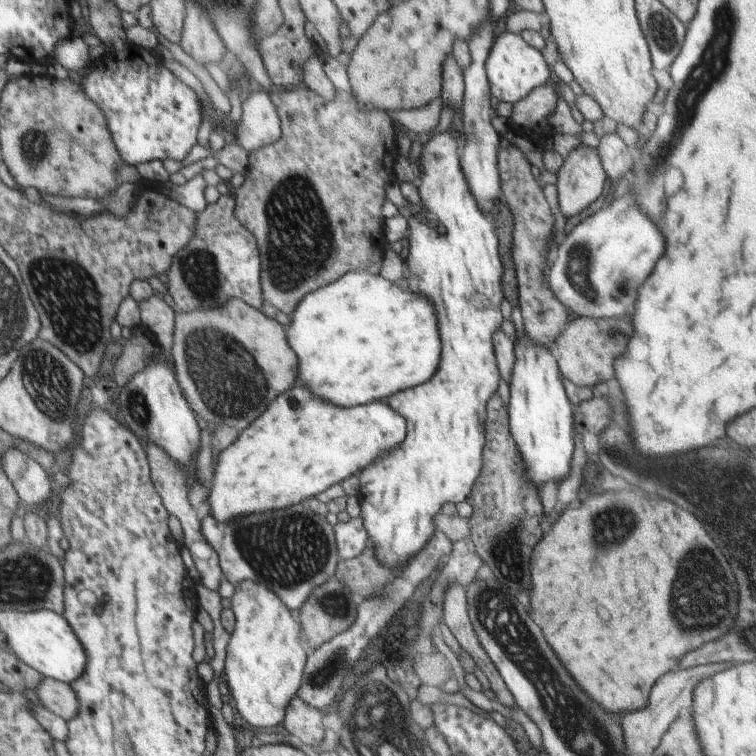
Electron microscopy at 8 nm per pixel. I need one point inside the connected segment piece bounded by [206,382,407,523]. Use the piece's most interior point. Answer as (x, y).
(301, 445)

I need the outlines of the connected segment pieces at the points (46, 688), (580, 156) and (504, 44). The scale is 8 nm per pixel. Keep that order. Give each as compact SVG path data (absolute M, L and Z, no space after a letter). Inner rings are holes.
M45 677L35 693L48 710L54 711L68 722L81 710L77 692L68 683L55 678Z
M582 144L567 154L555 184L557 208L565 219L587 208L602 194L605 174L595 148Z
M508 31L494 38L484 63L484 70L490 96L494 96L497 101L500 100L511 105L523 99L533 89L541 87L549 78L549 68L547 68L543 56L535 48L528 46L519 33Z

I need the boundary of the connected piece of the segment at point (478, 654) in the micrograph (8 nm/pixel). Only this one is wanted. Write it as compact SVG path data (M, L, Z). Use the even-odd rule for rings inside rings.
M452 583L442 597L442 622L451 631L462 650L469 654L473 663L485 675L491 695L496 697L503 707L511 709L515 702L507 691L501 676L487 657L486 651L478 642L468 616L466 592L458 583Z

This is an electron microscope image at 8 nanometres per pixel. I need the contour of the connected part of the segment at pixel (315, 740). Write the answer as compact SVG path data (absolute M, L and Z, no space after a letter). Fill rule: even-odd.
M298 697L288 705L280 728L307 749L317 747L325 734L321 712Z

